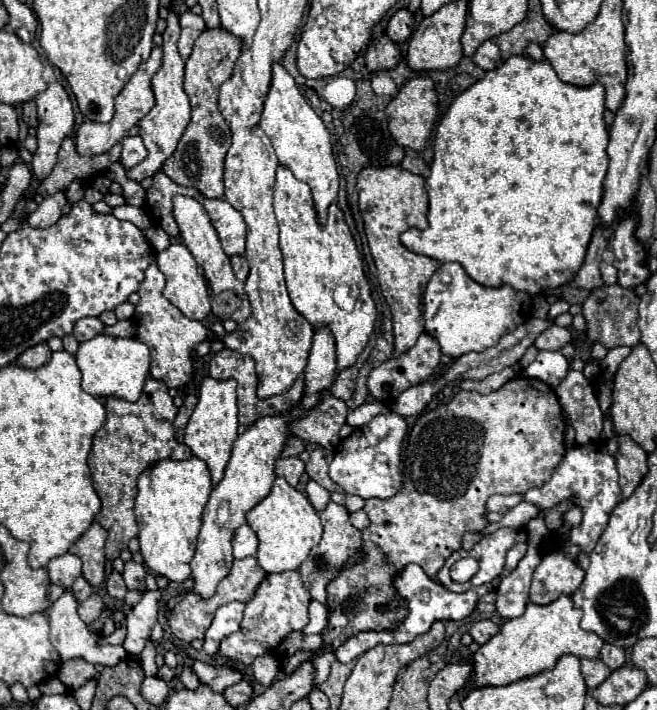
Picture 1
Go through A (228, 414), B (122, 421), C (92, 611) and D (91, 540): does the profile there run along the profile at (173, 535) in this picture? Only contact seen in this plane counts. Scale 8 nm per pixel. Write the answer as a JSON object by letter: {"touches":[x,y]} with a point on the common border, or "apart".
{"A":{"touches":[207,467]},"B":{"touches":[136,485]},"C":"apart","D":"apart"}

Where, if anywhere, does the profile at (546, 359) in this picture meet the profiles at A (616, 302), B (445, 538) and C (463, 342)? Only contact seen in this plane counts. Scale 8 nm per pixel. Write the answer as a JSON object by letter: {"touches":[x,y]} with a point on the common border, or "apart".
{"A":"apart","B":{"touches":[540,380]},"C":"apart"}

